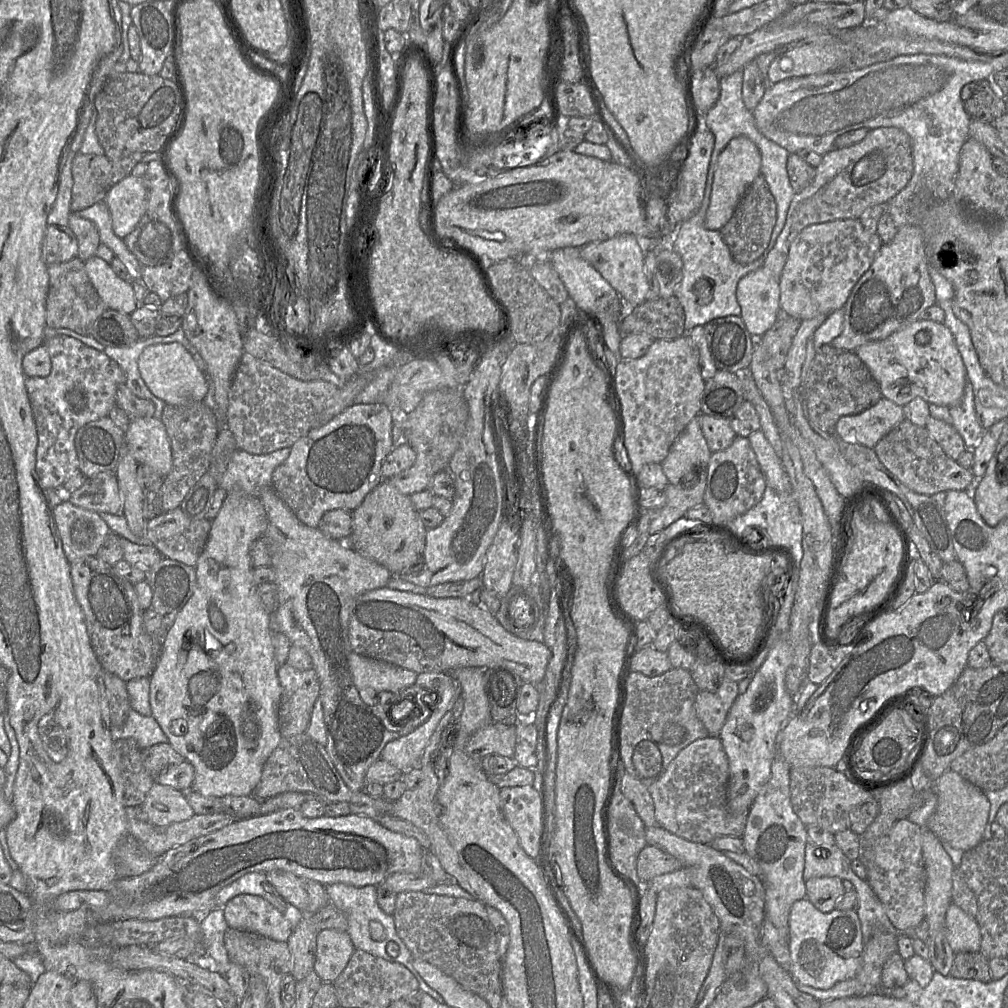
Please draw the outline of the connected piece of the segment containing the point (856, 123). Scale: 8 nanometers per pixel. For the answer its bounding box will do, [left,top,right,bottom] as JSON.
[752,55,994,229]

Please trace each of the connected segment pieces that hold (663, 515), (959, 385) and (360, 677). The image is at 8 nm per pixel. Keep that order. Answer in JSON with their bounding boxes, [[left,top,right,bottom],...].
[[649,468,707,534],[855,321,966,407],[348,652,417,706]]

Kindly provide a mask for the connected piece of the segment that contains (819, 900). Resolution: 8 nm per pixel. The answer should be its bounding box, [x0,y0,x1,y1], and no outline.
[806,877,846,913]

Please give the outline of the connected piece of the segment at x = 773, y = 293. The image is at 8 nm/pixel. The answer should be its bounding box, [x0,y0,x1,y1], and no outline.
[736,266,781,338]

